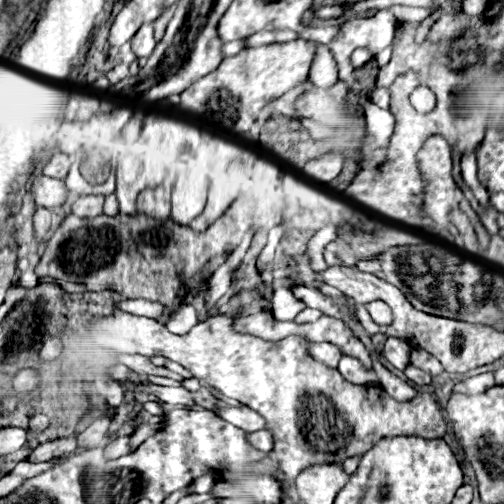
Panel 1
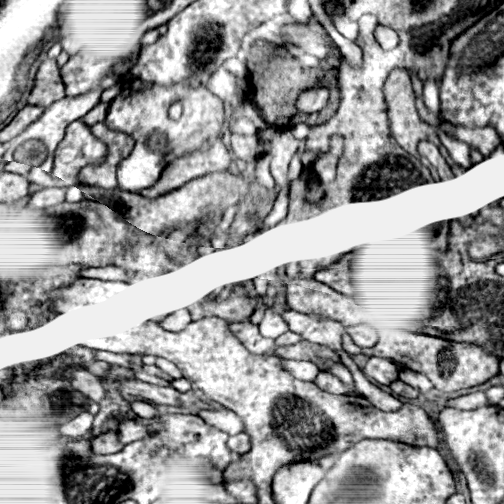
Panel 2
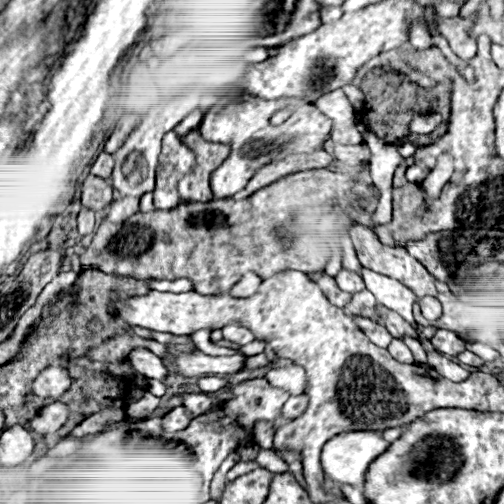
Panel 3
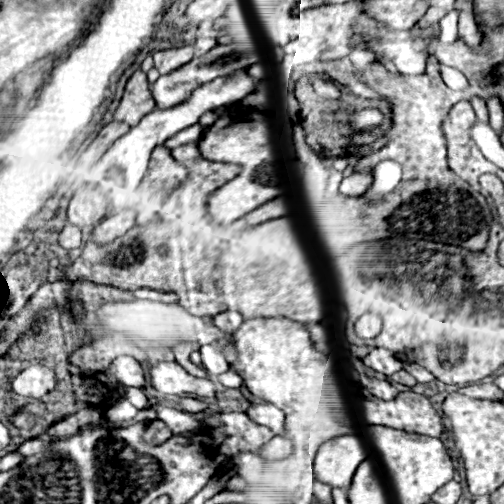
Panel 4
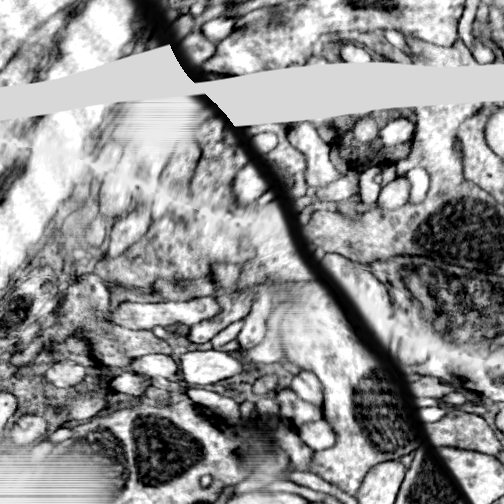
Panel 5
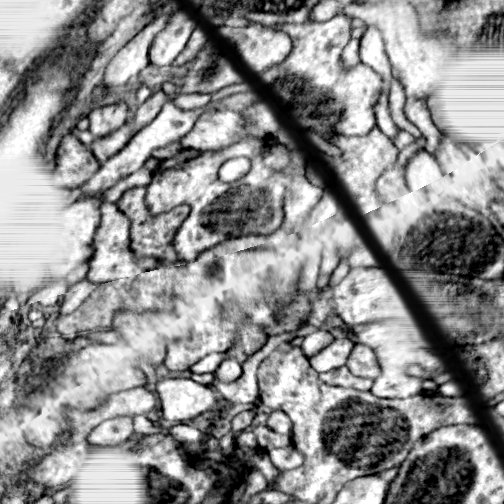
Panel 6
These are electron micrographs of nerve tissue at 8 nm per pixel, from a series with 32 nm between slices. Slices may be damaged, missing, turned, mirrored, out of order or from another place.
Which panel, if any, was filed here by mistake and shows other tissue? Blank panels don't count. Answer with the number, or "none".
none

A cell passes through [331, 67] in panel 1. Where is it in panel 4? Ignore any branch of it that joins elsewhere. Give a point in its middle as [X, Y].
[361, 59]

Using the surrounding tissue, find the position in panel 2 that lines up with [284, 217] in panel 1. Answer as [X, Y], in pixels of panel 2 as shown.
[243, 195]

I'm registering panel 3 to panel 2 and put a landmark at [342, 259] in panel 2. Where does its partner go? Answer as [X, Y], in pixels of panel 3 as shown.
[432, 239]

